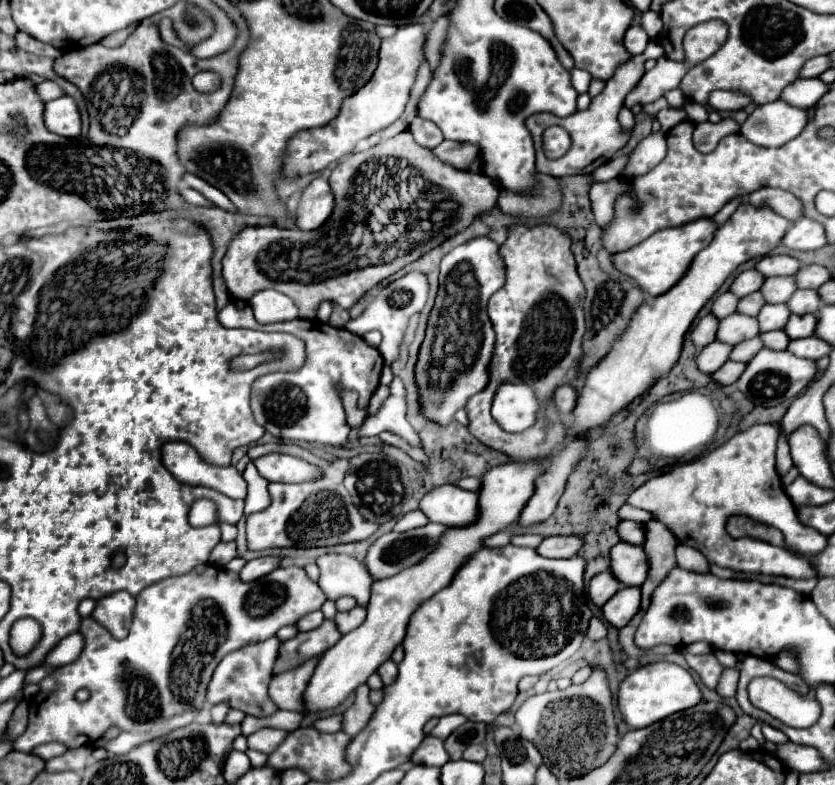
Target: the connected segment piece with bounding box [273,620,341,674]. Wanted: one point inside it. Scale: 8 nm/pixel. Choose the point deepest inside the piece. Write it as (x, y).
(306, 645)

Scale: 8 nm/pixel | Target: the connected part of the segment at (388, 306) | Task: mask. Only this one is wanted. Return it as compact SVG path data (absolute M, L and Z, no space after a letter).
M411 270L403 278L397 278L397 280L389 282L387 286L383 286L375 294L375 298L367 304L363 314L347 324L347 330L353 332L353 334L365 334L369 330L381 332L383 334L383 342L379 344L377 350L383 356L385 364L393 364L399 358L399 348L403 344L403 338L405 338L405 332L407 332L411 316L423 310L423 306L427 302L427 296L429 296L429 280L427 280L427 276L423 272L419 272L419 270Z

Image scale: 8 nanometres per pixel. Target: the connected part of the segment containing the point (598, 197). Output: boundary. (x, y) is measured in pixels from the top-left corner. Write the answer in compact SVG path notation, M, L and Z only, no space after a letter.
M613 178L609 182L595 182L589 190L591 210L599 226L605 226L613 218L613 202L621 192L629 190L631 180Z

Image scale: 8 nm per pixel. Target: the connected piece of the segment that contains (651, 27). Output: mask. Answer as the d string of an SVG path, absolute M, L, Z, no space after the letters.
M643 12L641 14L641 26L645 28L645 32L649 34L649 38L655 38L659 32L661 32L661 18L657 12Z

